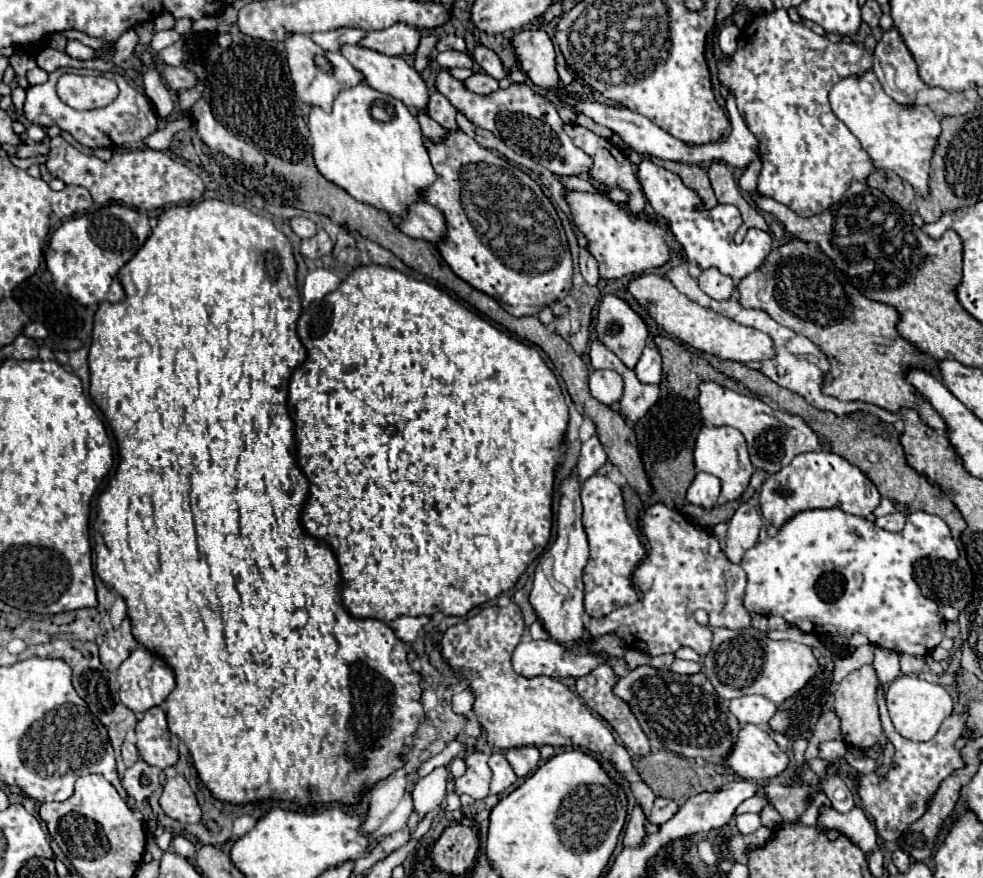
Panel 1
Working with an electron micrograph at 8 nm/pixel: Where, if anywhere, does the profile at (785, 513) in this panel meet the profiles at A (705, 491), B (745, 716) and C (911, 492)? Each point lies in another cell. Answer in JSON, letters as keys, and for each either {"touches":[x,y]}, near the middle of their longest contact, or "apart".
{"A":"apart","B":"apart","C":{"touches":[857,467]}}

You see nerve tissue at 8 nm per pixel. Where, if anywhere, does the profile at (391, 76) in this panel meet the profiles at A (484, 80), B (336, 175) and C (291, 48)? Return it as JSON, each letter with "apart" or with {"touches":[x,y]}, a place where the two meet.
{"A":"apart","B":{"touches":[388,94]},"C":{"touches":[352,66]}}

